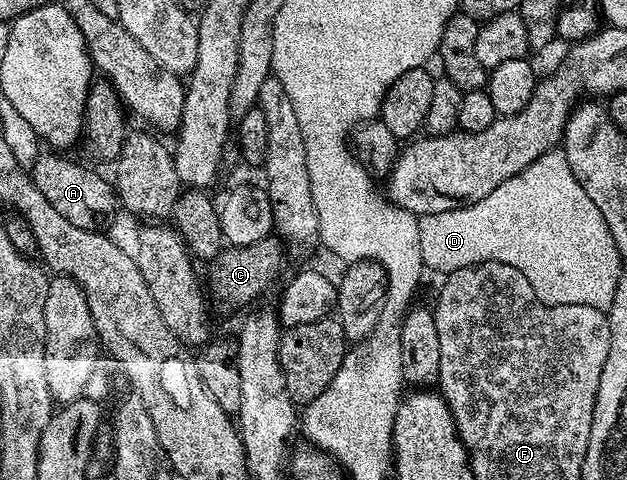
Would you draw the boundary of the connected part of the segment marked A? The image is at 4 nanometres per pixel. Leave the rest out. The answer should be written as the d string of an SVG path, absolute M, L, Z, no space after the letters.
M41 152L34 160L30 173L38 192L42 192L42 196L46 196L46 200L50 200L53 208L63 218L70 220L70 224L87 230L103 231L104 225L115 216L116 210L118 211L118 199L113 183L76 162L70 162L60 154L63 153Z

